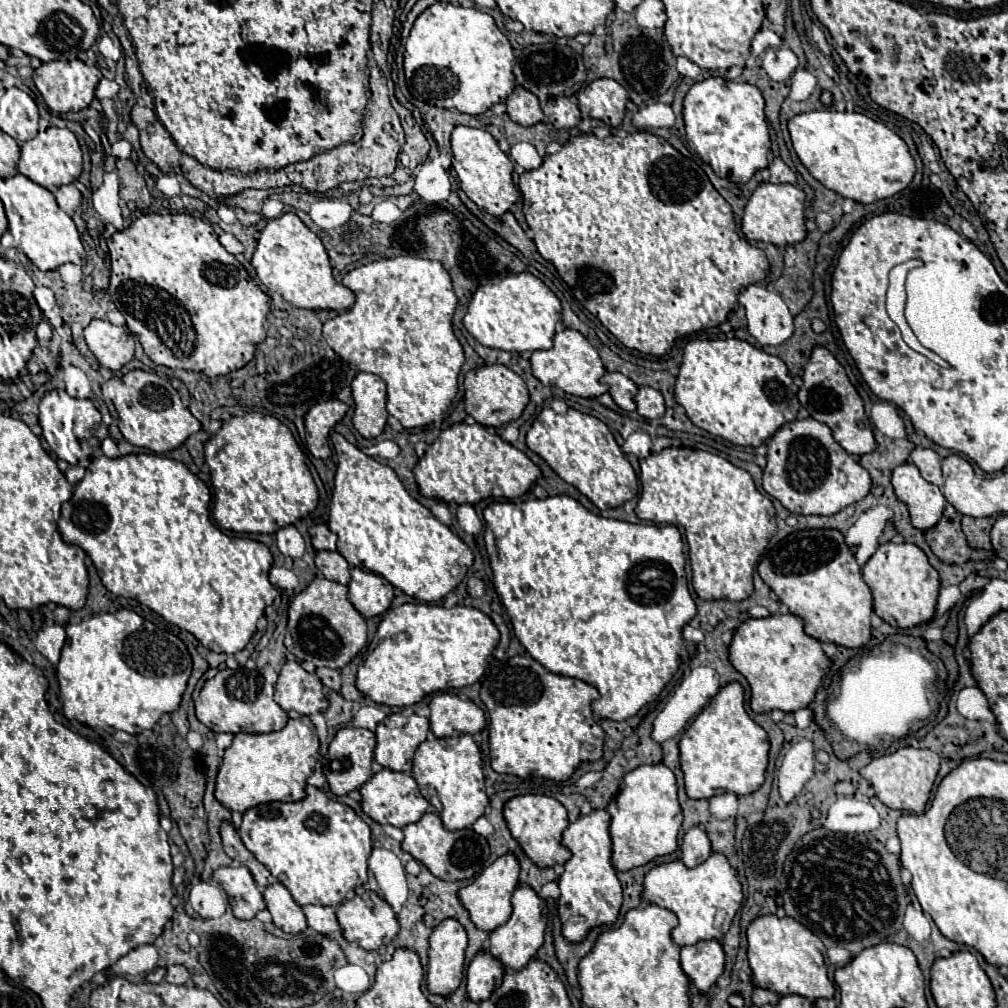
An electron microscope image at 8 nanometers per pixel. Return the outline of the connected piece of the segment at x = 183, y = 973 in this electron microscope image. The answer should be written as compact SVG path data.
M174 964L174 966L168 966L168 974L166 974L166 982L170 984L186 984L190 978L188 970L180 964Z

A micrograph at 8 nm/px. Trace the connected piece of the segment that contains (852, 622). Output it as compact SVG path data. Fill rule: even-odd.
M802 530L786 536L760 560L758 574L774 590L778 600L788 606L790 614L802 618L804 632L808 636L844 648L860 648L870 640L872 594L862 580L862 572L854 560L854 554L844 544L844 536L838 530Z

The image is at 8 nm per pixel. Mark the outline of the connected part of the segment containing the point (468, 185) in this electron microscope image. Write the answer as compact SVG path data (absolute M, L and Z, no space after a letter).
M458 126L452 132L452 154L454 162L452 168L458 174L460 188L466 192L466 196L484 212L492 216L502 216L510 210L510 206L516 202L518 192L512 182L514 166L508 160L508 156L498 148L498 142L488 134L486 130Z

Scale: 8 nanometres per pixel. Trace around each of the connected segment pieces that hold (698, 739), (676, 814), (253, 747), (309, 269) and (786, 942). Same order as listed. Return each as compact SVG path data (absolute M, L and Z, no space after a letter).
M732 682L718 690L712 702L694 718L694 722L684 730L680 738L680 766L684 772L686 794L694 800L708 800L716 794L732 792L736 796L748 796L762 786L764 772L768 766L768 734L748 716L744 708L744 690L738 682Z
M664 764L638 766L622 778L620 792L610 800L606 812L610 814L612 836L612 866L626 872L652 862L658 856L672 854L678 848L678 830L682 812L676 798L676 778Z
M300 716L296 720L288 720L288 724L278 732L270 732L270 734L240 732L240 734L236 734L230 748L226 748L226 752L224 752L222 766L216 776L216 792L214 792L216 800L230 812L238 812L238 814L244 814L248 808L254 808L264 802L298 802L298 800L302 800L306 796L306 792L304 792L306 778L314 770L318 748L320 748L320 742L312 730L314 730L312 722L306 716Z
M286 212L278 218L268 220L264 230L260 232L258 246L252 256L252 266L256 268L260 282L268 290L282 294L282 298L296 308L346 310L356 300L346 286L334 280L330 258L324 250L322 240L294 212Z
M774 914L758 916L746 928L746 936L748 936L748 962L750 962L750 968L754 974L754 982L758 986L774 990L776 994L800 994L808 1000L834 996L834 986L826 976L826 946L822 944L822 940L818 940L818 936L814 936L814 932L810 932L806 926L798 924L798 920L794 920L790 916L778 918Z

